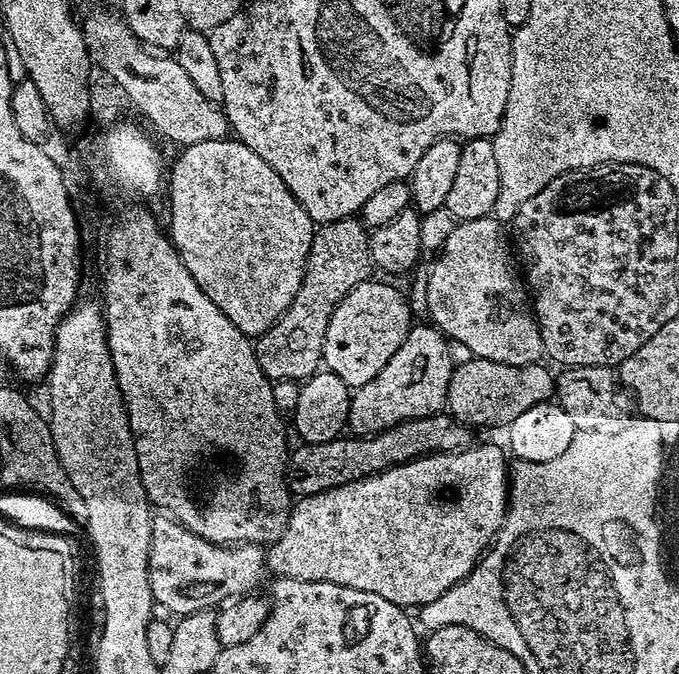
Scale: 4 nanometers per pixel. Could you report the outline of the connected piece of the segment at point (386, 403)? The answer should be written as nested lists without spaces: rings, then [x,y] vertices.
[[[427,323],[408,329],[408,337],[394,350],[390,362],[374,374],[370,382],[351,393],[346,405],[346,424],[353,436],[374,436],[404,420],[434,416],[445,411],[448,382],[453,364],[446,354],[447,339],[443,332]]]

